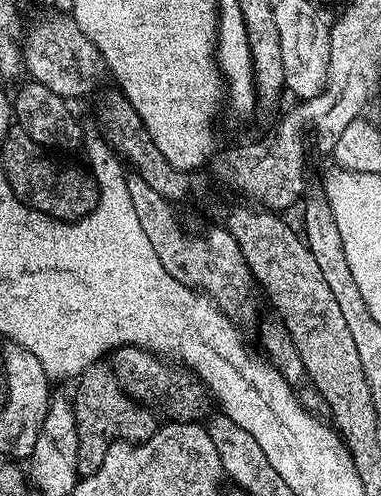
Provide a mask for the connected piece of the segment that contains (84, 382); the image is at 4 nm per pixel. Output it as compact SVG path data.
M105 361L92 363L76 379L75 386L78 387L75 388L74 394L72 393L72 403L79 438L79 475L96 472L96 468L102 463L108 448L114 442L143 442L154 435L160 425L159 419L154 419L155 411L149 405L139 404L126 394Z

